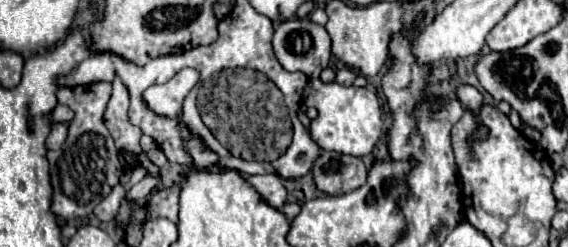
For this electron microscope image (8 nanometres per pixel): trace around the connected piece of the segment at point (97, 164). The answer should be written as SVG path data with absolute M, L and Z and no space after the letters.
M96 82L96 84L86 84L86 86L72 86L72 88L58 88L56 96L58 102L68 106L74 112L74 118L68 124L68 138L64 142L64 146L60 150L48 150L46 158L50 164L50 184L52 184L52 204L50 210L62 218L62 220L72 220L76 218L86 218L92 214L94 206L106 198L110 194L110 190L118 184L122 166L118 160L118 150L114 146L114 140L110 136L110 132L106 130L106 126L102 124L102 112L106 110L106 104L110 100L110 92L112 92L112 84L106 82Z

